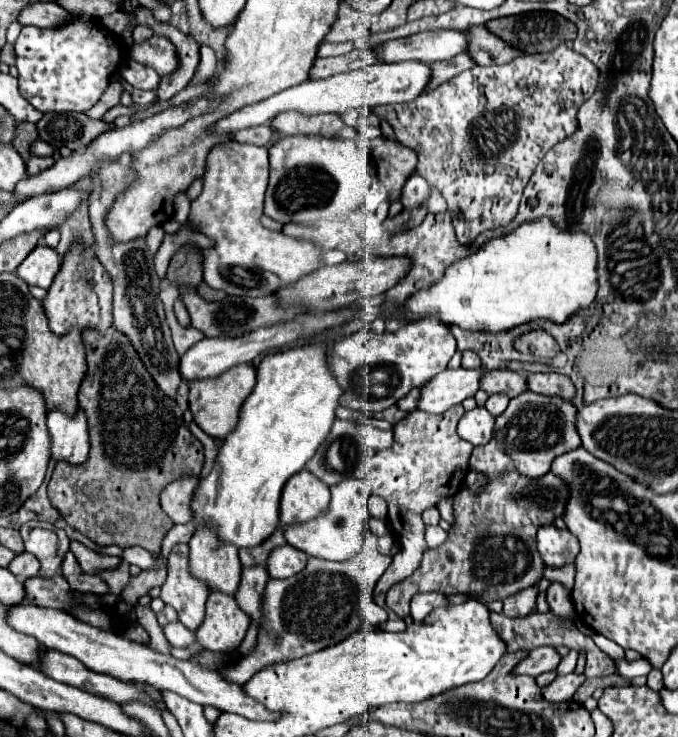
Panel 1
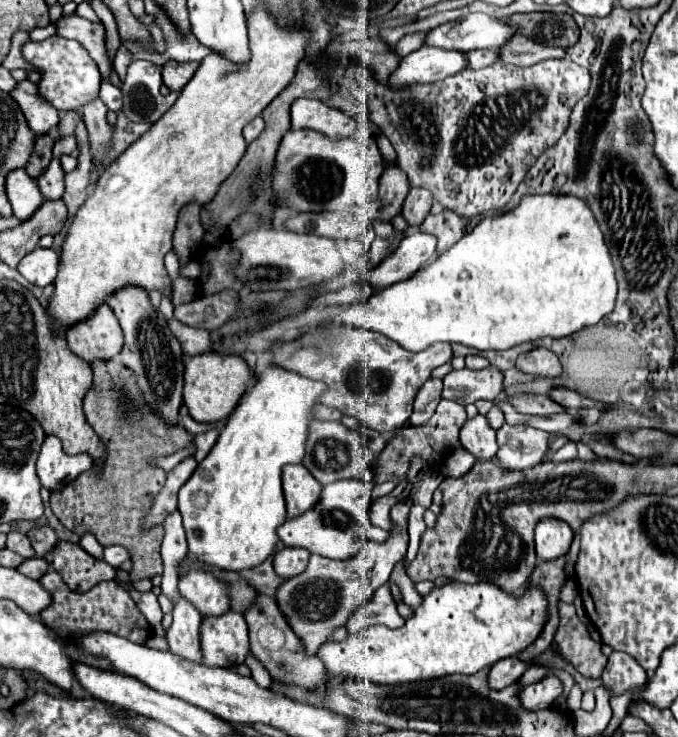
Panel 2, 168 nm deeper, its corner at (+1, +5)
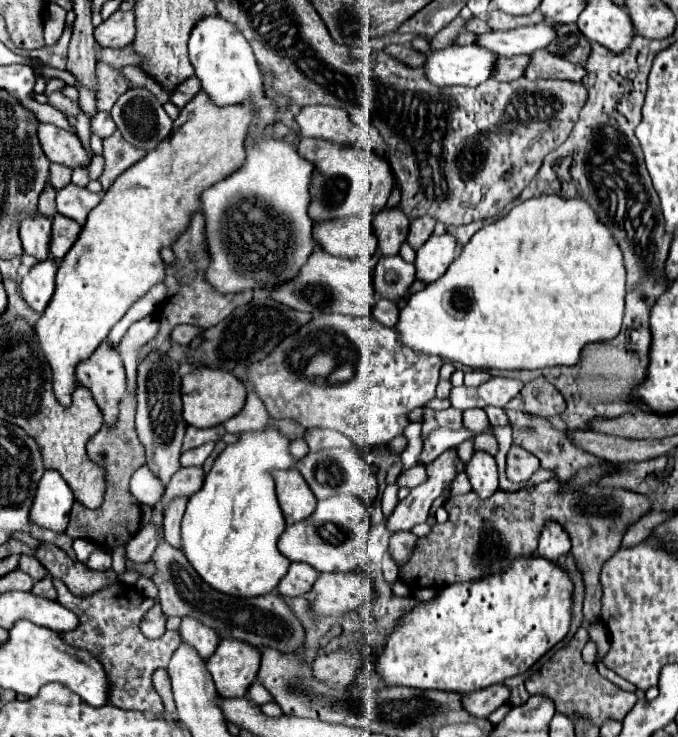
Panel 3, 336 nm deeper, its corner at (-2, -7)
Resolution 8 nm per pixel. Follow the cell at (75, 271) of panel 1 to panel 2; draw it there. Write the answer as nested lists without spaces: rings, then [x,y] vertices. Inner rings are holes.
[[[101,304],[97,312],[67,330],[67,344],[75,356],[93,364],[95,360],[113,360],[121,354],[123,334],[119,320],[107,304]]]

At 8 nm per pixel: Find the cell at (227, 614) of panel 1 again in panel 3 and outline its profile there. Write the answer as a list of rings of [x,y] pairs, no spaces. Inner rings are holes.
[[[236,638],[220,640],[216,652],[206,660],[220,696],[244,696],[256,680],[260,652],[252,644]]]

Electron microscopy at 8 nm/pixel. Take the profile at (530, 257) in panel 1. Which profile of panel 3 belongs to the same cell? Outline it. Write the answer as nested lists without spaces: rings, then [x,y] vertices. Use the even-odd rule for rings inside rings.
[[[556,194],[540,196],[540,198],[528,198],[522,204],[514,206],[508,216],[480,228],[470,238],[470,242],[462,248],[462,252],[460,252],[460,256],[456,256],[456,260],[454,260],[454,252],[456,252],[456,240],[448,234],[442,234],[442,236],[432,234],[430,240],[416,250],[416,260],[414,260],[416,280],[426,282],[426,288],[412,294],[408,304],[404,308],[400,308],[398,322],[392,326],[394,332],[398,334],[398,340],[402,342],[402,346],[408,346],[408,348],[422,352],[422,354],[440,356],[442,360],[460,362],[460,364],[470,366],[470,368],[536,370],[536,368],[546,368],[546,366],[572,366],[572,364],[578,362],[580,350],[582,350],[584,344],[612,340],[620,332],[620,324],[622,324],[622,316],[624,316],[624,294],[626,294],[626,290],[624,290],[626,272],[624,272],[624,264],[622,264],[622,252],[620,252],[618,244],[612,240],[612,234],[608,232],[608,228],[598,220],[596,212],[584,200],[562,198],[562,196],[556,196]]]

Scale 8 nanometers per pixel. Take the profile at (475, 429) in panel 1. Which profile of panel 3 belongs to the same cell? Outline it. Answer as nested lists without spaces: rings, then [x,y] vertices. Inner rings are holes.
[[[476,450],[466,464],[466,474],[472,490],[484,498],[492,496],[498,488],[498,464],[496,458],[484,450]]]

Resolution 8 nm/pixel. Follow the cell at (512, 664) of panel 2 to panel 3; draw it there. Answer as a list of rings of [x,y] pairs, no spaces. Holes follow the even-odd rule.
[[[496,684],[464,696],[464,708],[478,718],[488,718],[508,698],[510,698],[510,688],[506,684]]]

